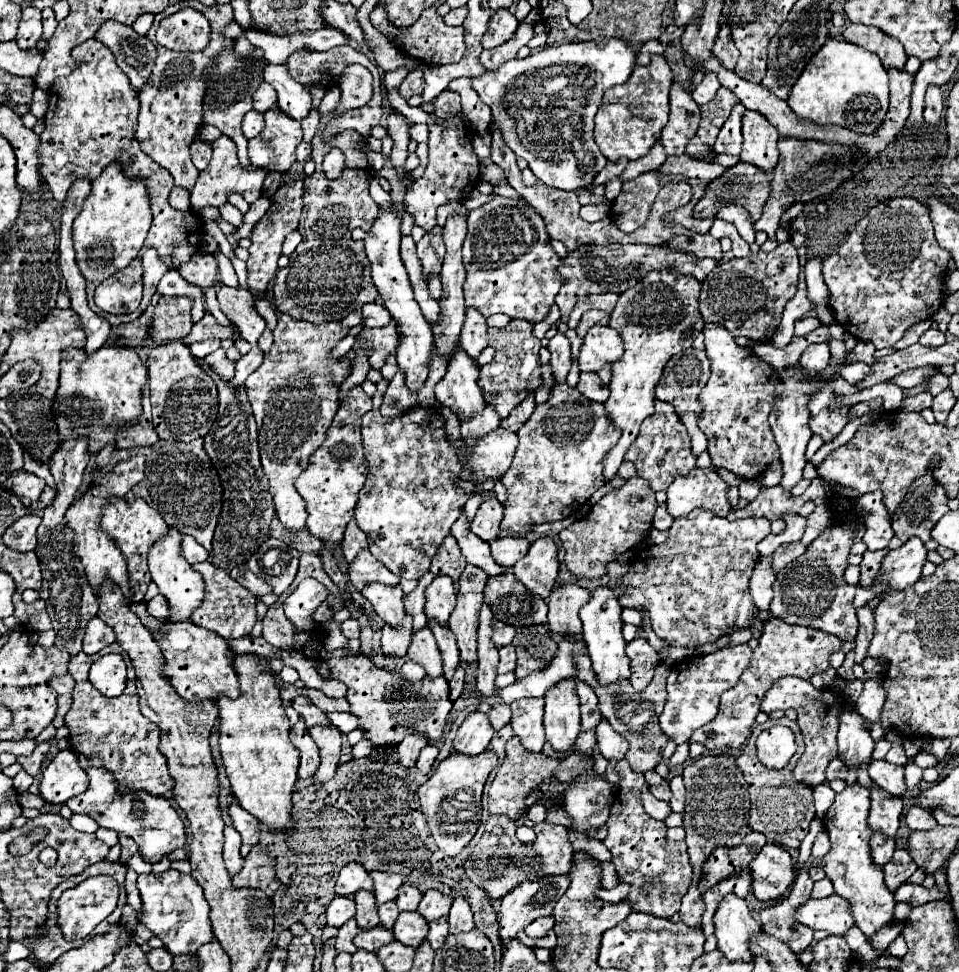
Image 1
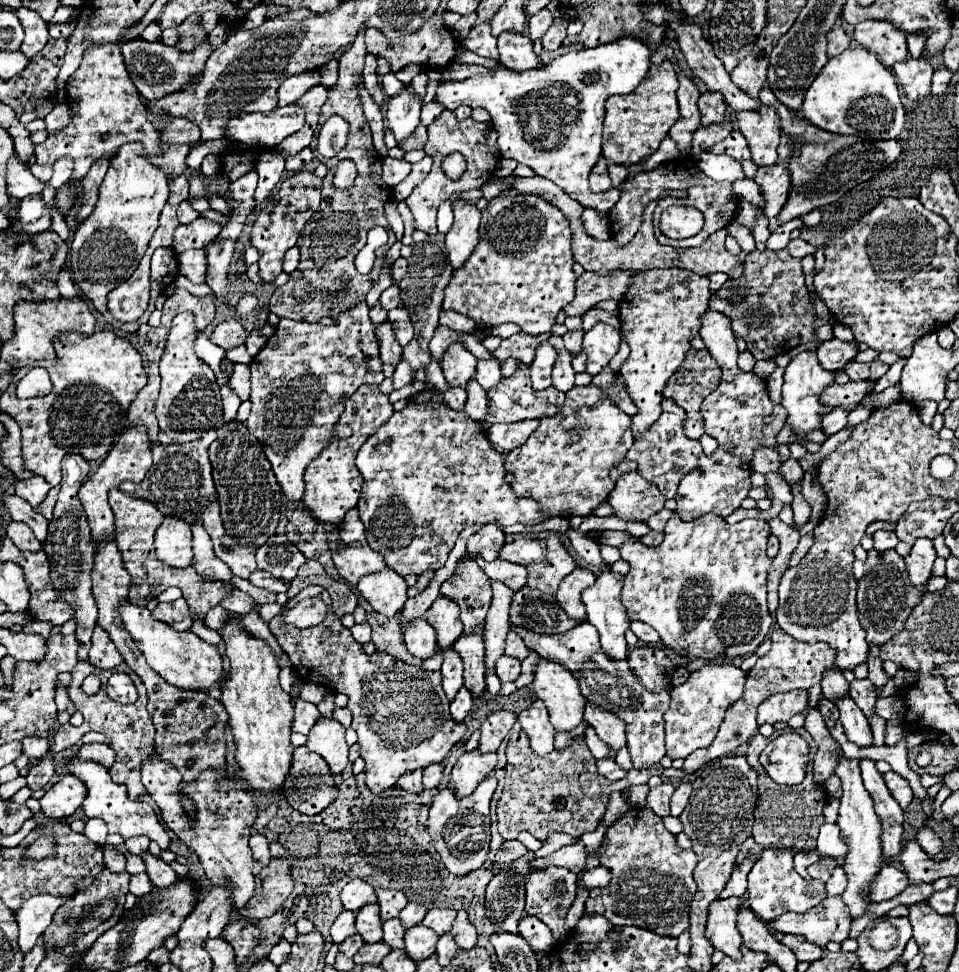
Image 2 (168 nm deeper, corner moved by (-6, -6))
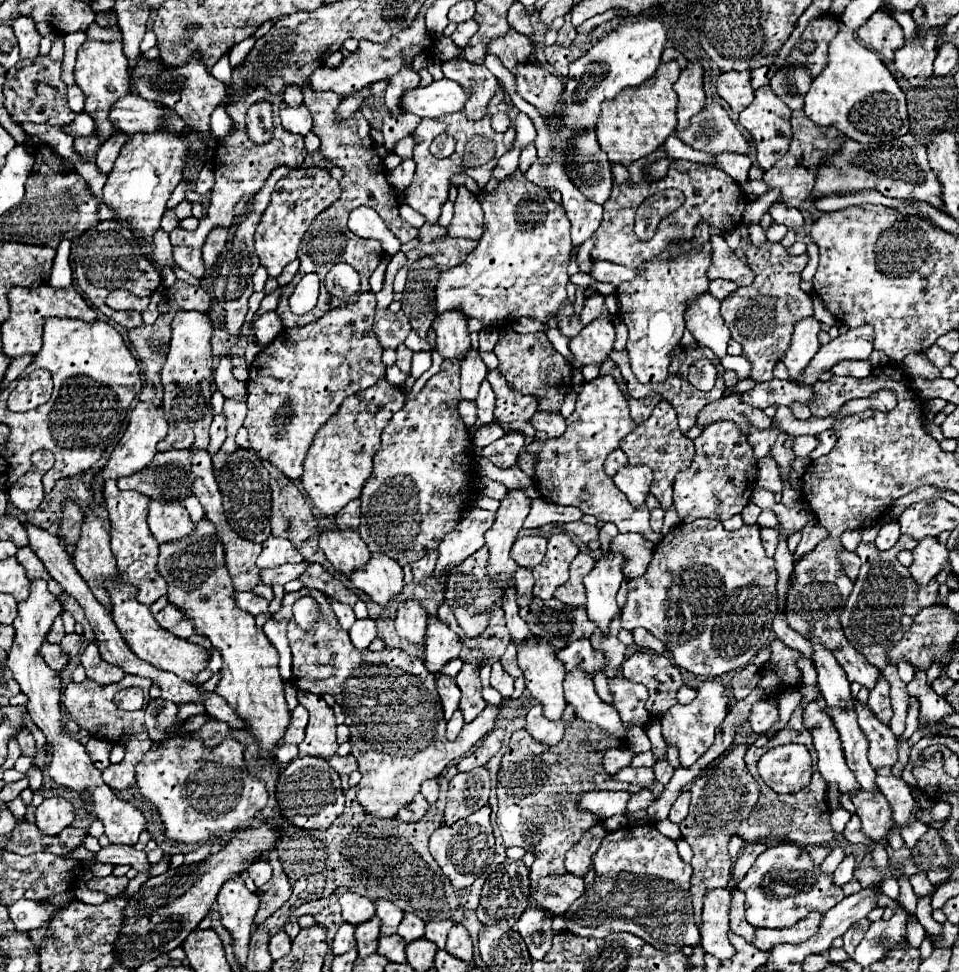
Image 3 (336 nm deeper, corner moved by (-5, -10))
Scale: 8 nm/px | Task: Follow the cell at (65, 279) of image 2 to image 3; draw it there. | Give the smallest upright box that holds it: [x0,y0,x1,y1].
[48,239,72,289]

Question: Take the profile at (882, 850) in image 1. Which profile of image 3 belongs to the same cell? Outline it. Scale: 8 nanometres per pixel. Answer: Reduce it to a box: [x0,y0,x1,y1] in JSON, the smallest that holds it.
[850,791,894,841]

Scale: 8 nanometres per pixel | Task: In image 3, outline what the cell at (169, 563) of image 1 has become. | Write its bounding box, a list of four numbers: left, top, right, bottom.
[148,499,194,543]

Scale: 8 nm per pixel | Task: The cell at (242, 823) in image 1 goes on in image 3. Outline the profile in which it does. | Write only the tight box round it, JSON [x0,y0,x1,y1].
[248,861,272,887]

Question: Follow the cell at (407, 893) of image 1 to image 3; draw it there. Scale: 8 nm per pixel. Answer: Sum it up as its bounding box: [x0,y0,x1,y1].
[398,915,424,943]

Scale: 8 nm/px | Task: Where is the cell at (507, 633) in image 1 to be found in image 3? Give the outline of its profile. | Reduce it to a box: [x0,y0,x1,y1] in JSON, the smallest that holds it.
[500,643,522,679]

